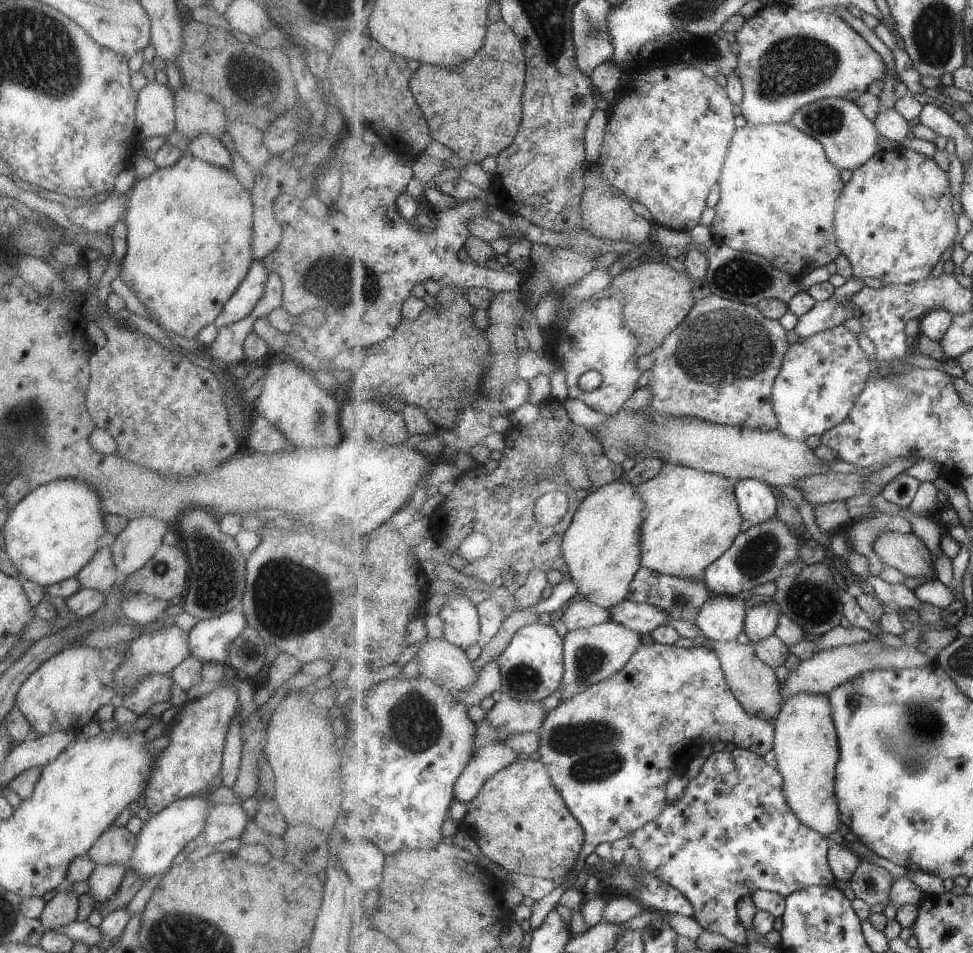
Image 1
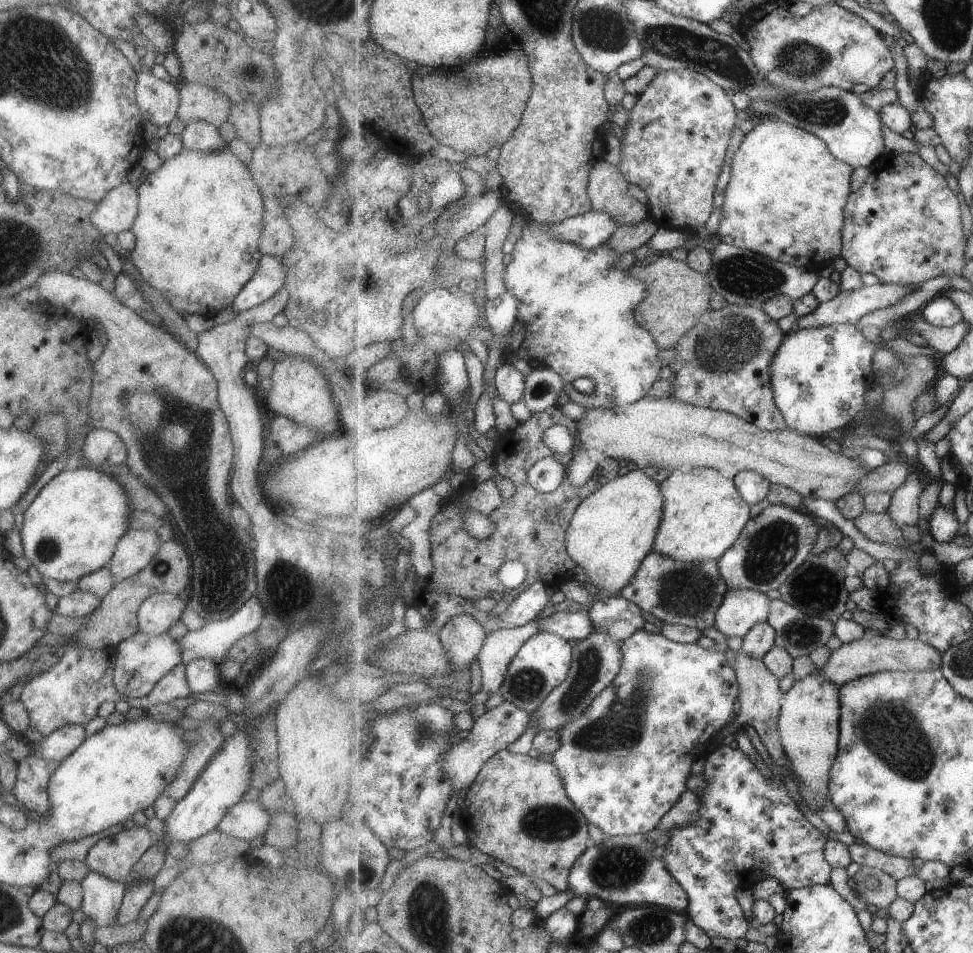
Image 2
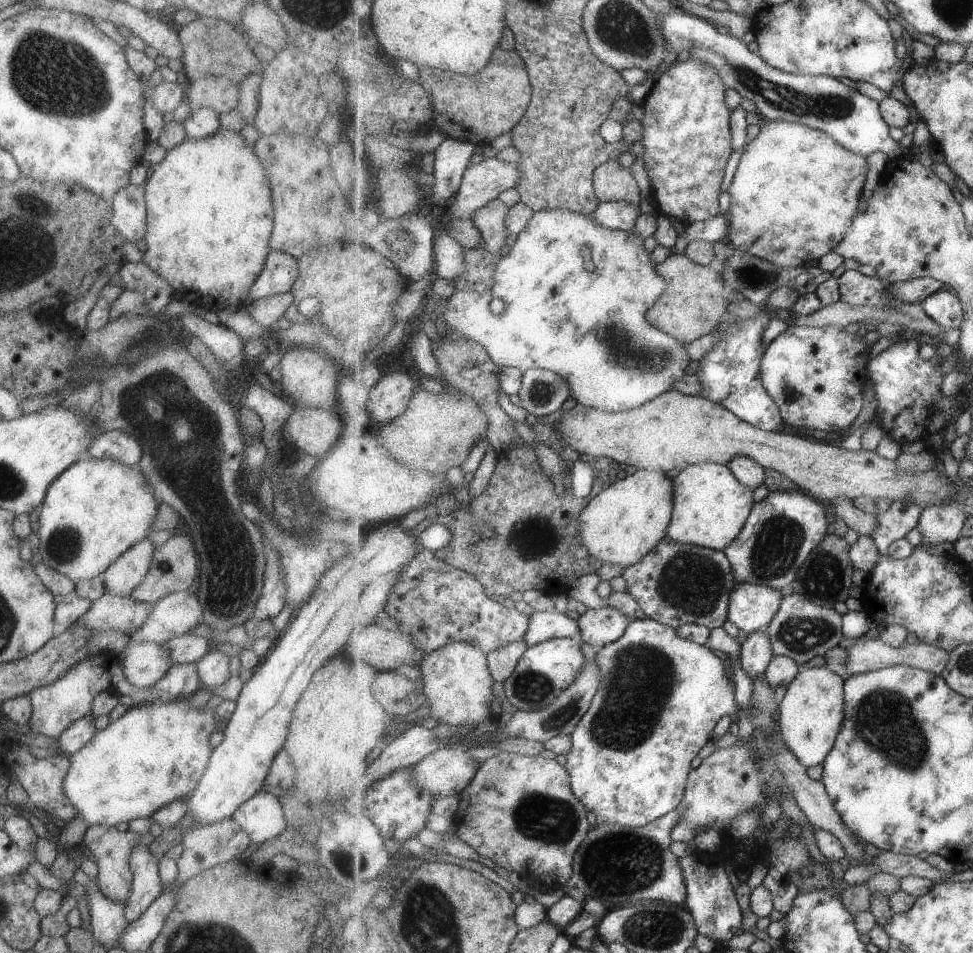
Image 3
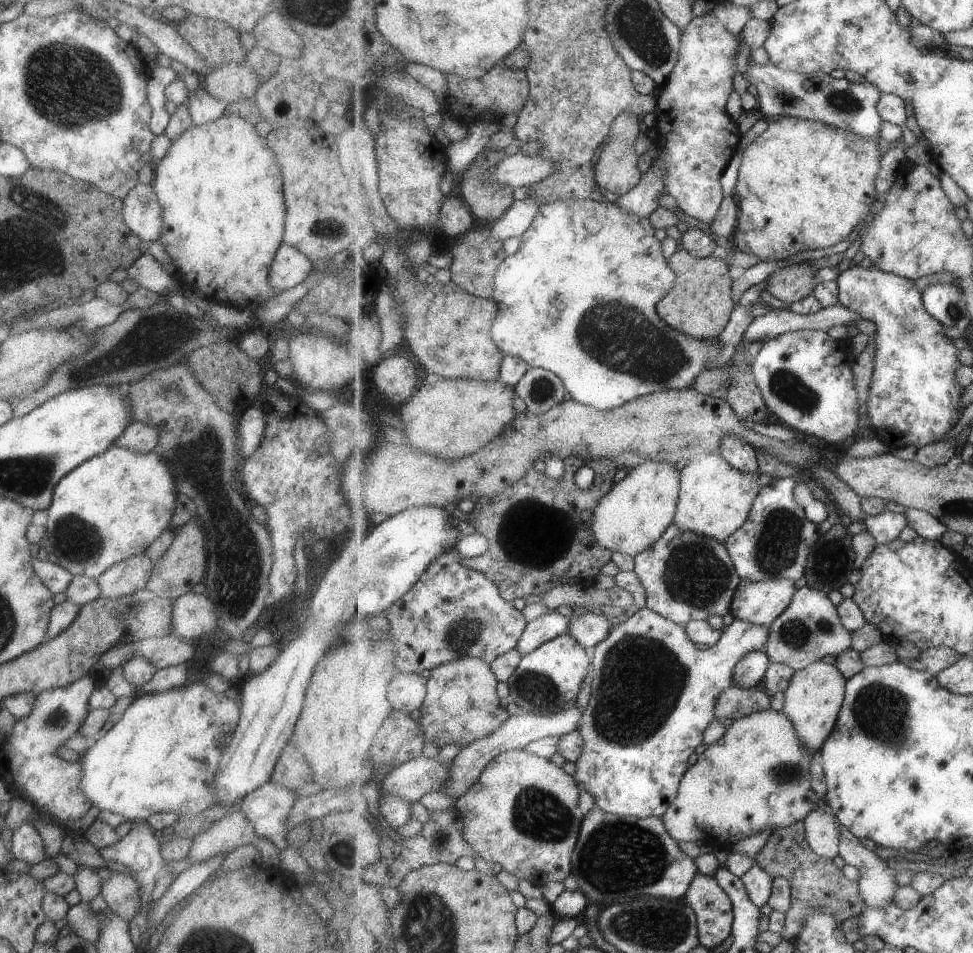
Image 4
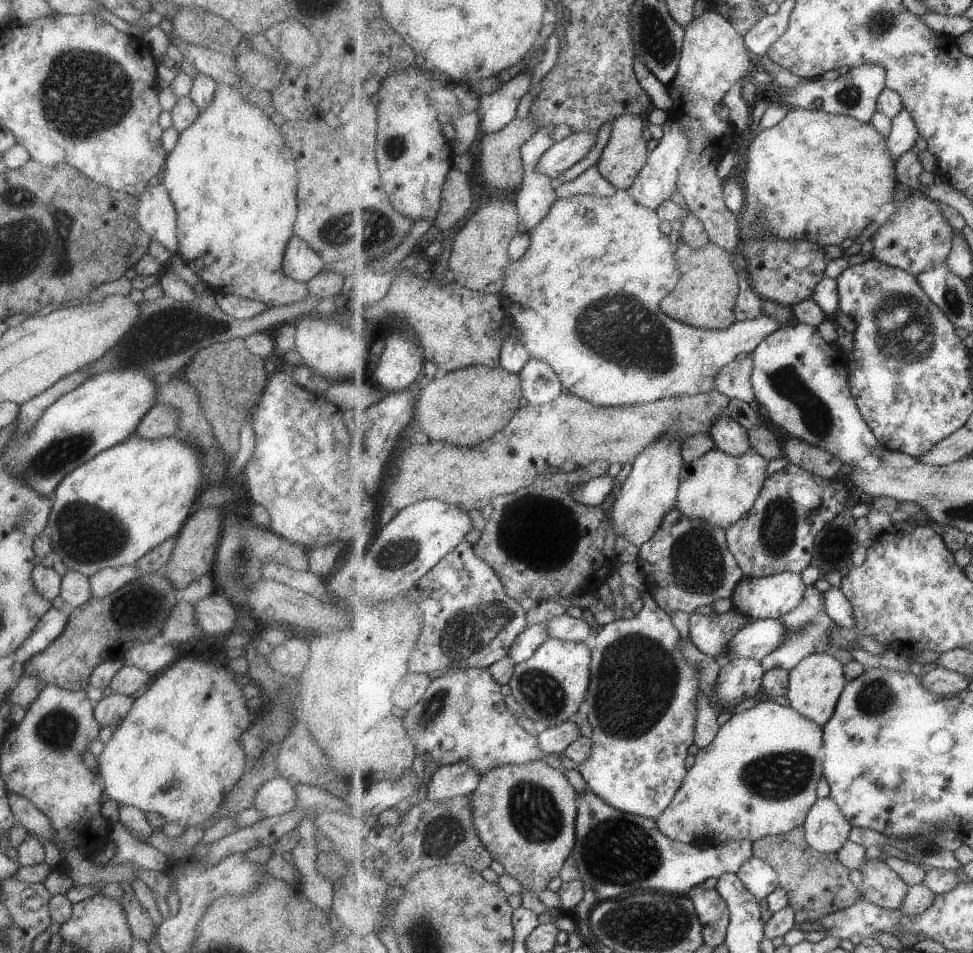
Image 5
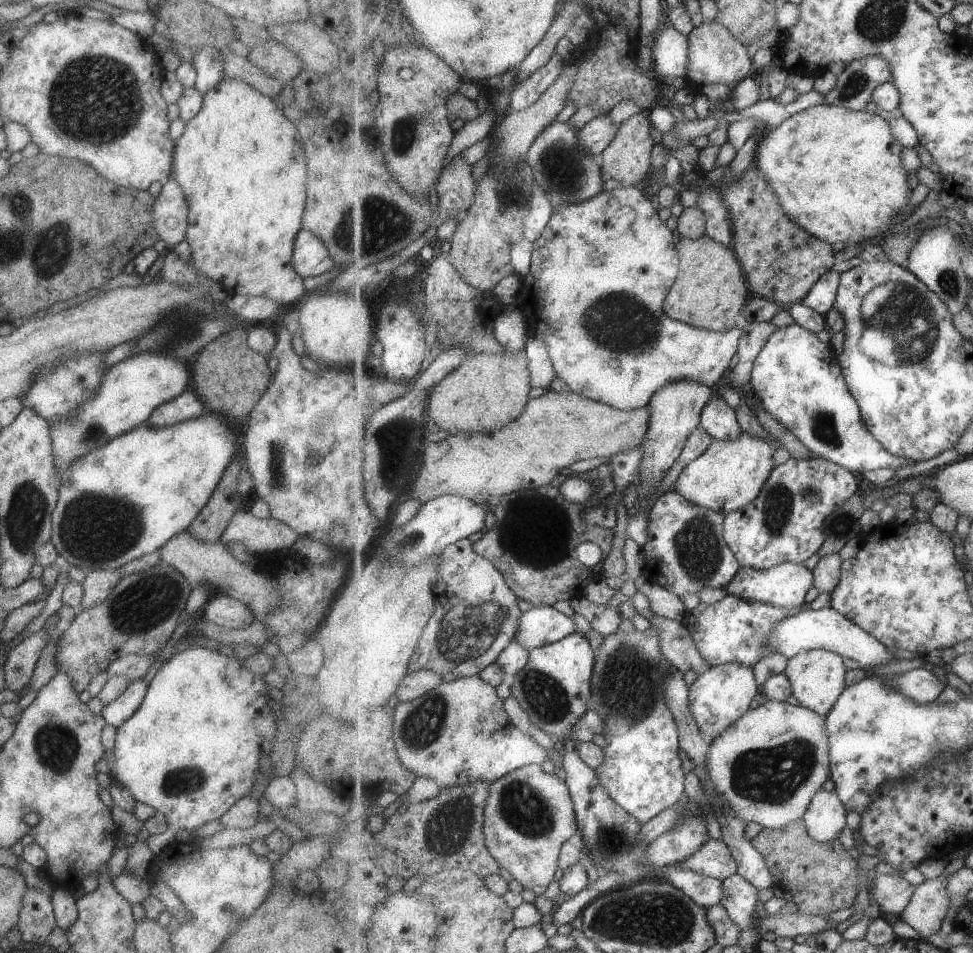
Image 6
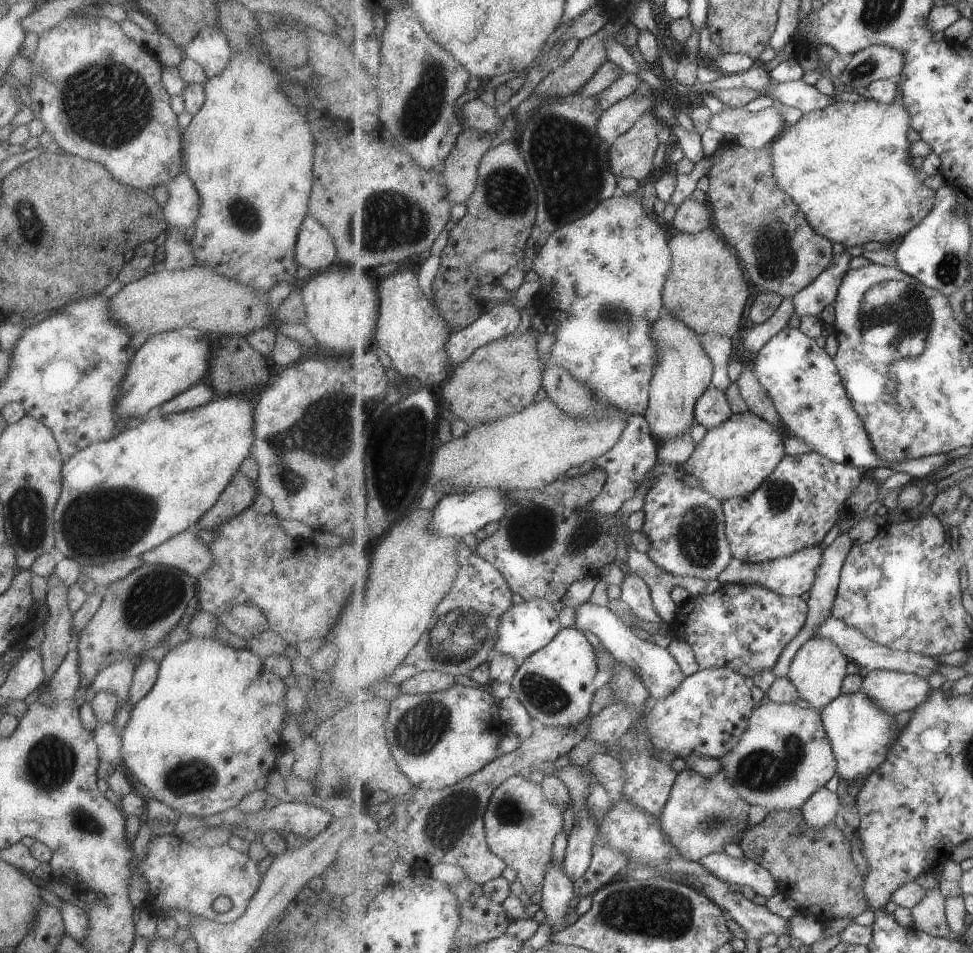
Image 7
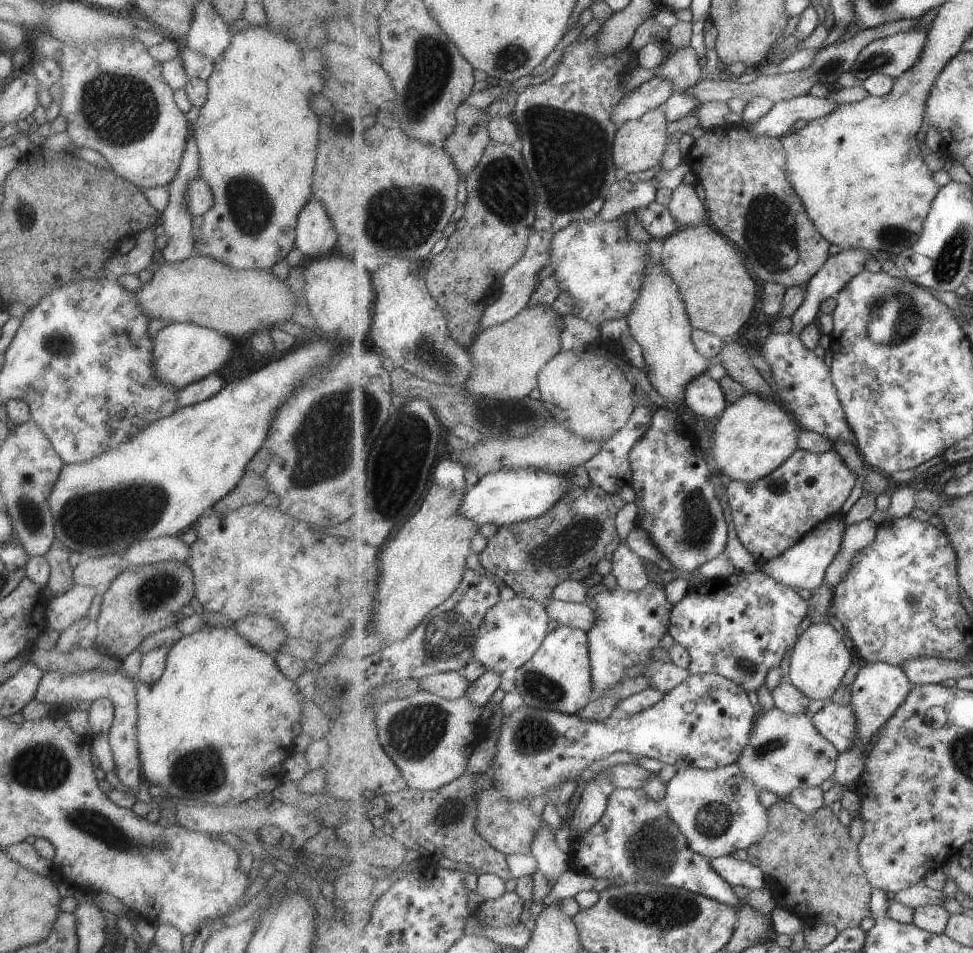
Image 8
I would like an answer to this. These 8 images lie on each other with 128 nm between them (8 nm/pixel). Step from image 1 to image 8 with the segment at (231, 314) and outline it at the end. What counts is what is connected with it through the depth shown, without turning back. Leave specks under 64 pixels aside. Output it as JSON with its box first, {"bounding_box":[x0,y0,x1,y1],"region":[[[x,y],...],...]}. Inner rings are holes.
{"bounding_box":[294,198,336,260],"region":[[[309,198],[297,214],[294,246],[305,260],[333,252],[336,232],[319,200]]]}

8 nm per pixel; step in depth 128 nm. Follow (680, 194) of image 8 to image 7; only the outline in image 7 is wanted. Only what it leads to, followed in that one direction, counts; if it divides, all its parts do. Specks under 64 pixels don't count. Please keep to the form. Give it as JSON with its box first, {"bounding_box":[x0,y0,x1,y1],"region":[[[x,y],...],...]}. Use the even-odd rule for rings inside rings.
{"bounding_box":[672,200,714,234],"region":[[[685,200],[672,221],[673,232],[698,234],[712,226],[714,212],[707,201]]]}

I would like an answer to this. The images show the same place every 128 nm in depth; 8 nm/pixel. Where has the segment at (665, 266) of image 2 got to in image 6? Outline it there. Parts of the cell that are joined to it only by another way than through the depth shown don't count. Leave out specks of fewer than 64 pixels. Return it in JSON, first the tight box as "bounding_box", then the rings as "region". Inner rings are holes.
{"bounding_box":[664,235,752,332],"region":[[[706,235],[698,240],[679,237],[676,248],[681,271],[669,295],[665,296],[664,312],[693,327],[720,332],[732,330],[742,319],[742,309],[752,296],[733,246],[718,244]]]}

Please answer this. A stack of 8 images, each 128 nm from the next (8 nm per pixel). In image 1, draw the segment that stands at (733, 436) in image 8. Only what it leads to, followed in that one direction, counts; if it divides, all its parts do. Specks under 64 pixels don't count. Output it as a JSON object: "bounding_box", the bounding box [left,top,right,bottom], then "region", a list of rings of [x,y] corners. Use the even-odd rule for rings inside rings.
{"bounding_box":[635,462,745,580],"region":[[[667,462],[655,477],[638,484],[635,490],[645,498],[647,508],[647,518],[641,524],[641,567],[677,578],[703,580],[706,568],[719,560],[743,532],[745,520],[737,500],[736,482],[715,473]]]}

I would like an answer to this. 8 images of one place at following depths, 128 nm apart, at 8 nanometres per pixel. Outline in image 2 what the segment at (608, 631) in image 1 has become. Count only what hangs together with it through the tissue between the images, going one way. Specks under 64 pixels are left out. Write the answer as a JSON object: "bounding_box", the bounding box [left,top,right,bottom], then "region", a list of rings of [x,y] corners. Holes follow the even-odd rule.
{"bounding_box":[531,631,623,732],"region":[[[594,631],[586,639],[580,640],[573,647],[573,662],[567,680],[549,694],[537,712],[531,714],[531,724],[537,726],[537,732],[543,730],[563,730],[565,724],[571,724],[579,718],[593,700],[617,678],[623,662],[622,640],[615,640],[605,632]]]}

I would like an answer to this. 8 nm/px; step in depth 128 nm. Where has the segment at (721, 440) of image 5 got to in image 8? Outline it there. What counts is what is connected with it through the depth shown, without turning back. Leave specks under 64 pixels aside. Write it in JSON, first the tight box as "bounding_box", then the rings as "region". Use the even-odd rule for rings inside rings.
{"bounding_box":[685,373,730,419],"region":[[[707,373],[689,382],[685,390],[685,400],[688,410],[707,419],[722,416],[730,405],[719,381],[713,380]]]}

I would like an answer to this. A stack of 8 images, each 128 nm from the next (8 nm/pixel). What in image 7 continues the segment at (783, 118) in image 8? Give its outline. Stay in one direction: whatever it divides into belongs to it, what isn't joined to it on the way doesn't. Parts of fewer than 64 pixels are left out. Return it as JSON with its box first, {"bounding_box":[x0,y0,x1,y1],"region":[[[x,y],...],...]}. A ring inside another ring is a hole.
{"bounding_box":[708,106,786,151],"region":[[[771,106],[758,112],[748,112],[744,108],[723,110],[715,114],[714,118],[710,121],[708,129],[723,134],[732,133],[749,151],[755,151],[770,146],[786,126],[784,119],[779,114],[779,110]]]}

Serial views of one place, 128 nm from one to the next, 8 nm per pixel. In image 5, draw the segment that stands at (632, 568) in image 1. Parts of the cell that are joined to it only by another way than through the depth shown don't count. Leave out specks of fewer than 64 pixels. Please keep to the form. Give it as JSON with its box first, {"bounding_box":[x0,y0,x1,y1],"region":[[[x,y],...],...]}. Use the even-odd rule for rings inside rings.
{"bounding_box":[609,437,684,547],"region":[[[666,437],[644,452],[633,462],[632,470],[622,482],[617,492],[616,502],[609,510],[612,527],[618,537],[622,537],[630,544],[643,547],[662,528],[666,517],[678,507],[678,497],[681,485],[681,474],[684,469],[681,444],[674,437]]]}

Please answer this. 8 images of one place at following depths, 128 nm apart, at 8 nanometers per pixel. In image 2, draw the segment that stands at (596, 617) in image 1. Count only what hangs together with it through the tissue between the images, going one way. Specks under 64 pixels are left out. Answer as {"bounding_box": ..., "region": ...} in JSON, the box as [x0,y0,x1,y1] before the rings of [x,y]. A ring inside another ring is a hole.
{"bounding_box":[537,607,595,640],"region":[[[590,607],[577,612],[557,611],[549,616],[539,616],[537,622],[541,631],[552,632],[567,640],[583,640],[595,631],[589,616]]]}

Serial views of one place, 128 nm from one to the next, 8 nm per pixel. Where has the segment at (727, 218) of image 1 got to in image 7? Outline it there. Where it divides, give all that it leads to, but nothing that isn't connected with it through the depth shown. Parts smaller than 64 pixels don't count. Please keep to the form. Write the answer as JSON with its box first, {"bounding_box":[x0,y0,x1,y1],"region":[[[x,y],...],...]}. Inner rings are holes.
{"bounding_box":[770,98,938,248],"region":[[[869,98],[869,100],[861,100],[861,102],[838,102],[822,110],[816,109],[803,114],[797,123],[786,126],[771,143],[770,154],[773,160],[774,176],[780,188],[797,204],[797,207],[805,214],[809,224],[820,236],[831,240],[833,243],[839,243],[844,248],[882,246],[882,244],[893,242],[897,238],[904,238],[908,235],[910,231],[913,231],[913,228],[916,228],[929,216],[938,204],[937,192],[923,184],[926,176],[921,170],[915,170],[915,166],[912,164],[913,157],[910,156],[910,149],[913,143],[908,138],[910,128],[909,112],[905,109],[903,100],[899,98],[892,104],[881,103]]]}

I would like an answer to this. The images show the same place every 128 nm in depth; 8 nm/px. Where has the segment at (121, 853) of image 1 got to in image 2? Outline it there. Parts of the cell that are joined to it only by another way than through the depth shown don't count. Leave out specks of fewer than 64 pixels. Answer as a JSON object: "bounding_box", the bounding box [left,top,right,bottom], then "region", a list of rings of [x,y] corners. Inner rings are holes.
{"bounding_box":[84,827,151,884],"region":[[[131,827],[115,835],[98,840],[87,851],[84,863],[90,871],[107,880],[125,884],[130,880],[131,868],[149,846],[151,836],[145,827]]]}

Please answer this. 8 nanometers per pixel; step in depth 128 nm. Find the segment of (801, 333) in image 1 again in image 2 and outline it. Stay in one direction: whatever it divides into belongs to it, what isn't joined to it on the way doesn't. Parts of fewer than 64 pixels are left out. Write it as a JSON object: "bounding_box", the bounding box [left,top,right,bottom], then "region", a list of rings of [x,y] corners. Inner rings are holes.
{"bounding_box":[797,282,921,329],"region":[[[880,282],[876,285],[864,286],[859,290],[842,290],[837,298],[821,303],[813,314],[798,318],[797,329],[829,326],[835,323],[851,323],[855,326],[865,314],[896,304],[905,295],[915,292],[920,286],[921,283],[912,289],[912,286],[908,285]]]}

